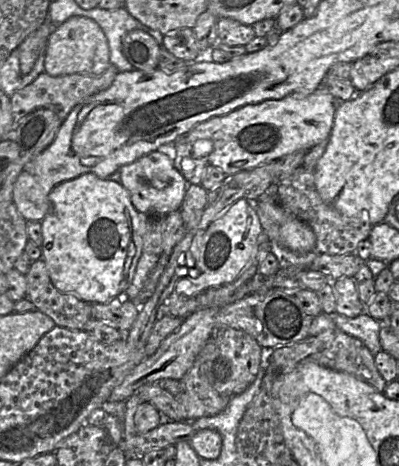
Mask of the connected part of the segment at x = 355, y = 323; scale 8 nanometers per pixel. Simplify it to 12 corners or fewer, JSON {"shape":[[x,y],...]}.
{"shape":[[366,313],[331,315],[336,328],[360,339],[373,356],[382,350],[383,323]]}

